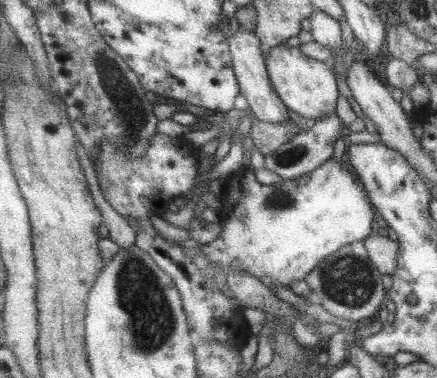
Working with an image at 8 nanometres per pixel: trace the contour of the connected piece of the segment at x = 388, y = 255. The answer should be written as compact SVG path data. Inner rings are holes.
M376 232L368 235L362 244L370 263L380 274L392 274L396 270L397 242Z

